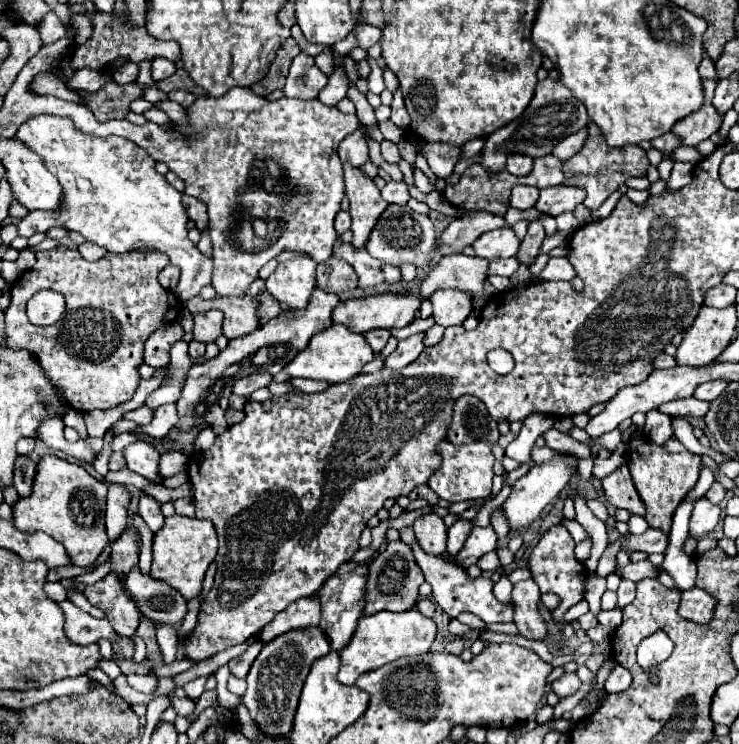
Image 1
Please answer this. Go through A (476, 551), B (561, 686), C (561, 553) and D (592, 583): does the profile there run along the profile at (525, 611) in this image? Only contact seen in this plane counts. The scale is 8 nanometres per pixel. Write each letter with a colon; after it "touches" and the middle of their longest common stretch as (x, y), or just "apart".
A: apart
B: apart
C: touches (536, 584)
D: apart

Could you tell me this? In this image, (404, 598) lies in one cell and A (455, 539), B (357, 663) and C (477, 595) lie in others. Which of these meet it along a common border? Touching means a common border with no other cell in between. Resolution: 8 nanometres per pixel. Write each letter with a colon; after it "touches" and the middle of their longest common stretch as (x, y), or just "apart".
A: apart
B: touches (389, 611)
C: touches (417, 563)

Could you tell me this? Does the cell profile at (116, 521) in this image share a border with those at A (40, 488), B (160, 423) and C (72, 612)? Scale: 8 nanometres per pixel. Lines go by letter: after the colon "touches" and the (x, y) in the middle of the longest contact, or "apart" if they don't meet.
A: touches (104, 514)
B: apart
C: apart

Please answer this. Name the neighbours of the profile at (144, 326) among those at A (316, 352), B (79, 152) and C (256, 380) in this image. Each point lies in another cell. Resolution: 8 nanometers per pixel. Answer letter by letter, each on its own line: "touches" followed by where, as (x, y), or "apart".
A: apart
B: touches (123, 252)
C: apart

